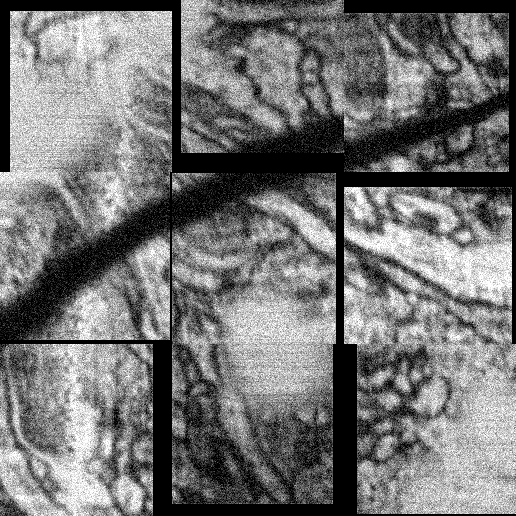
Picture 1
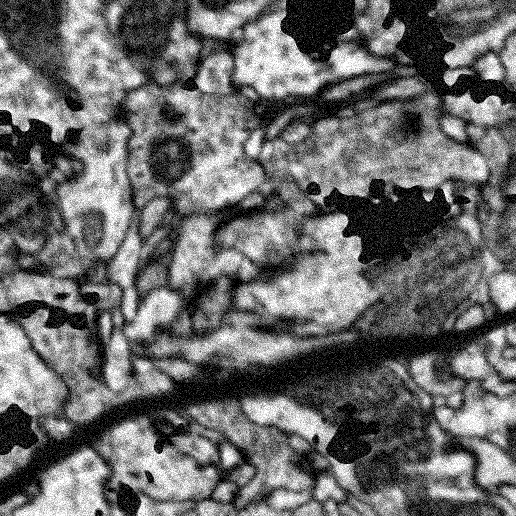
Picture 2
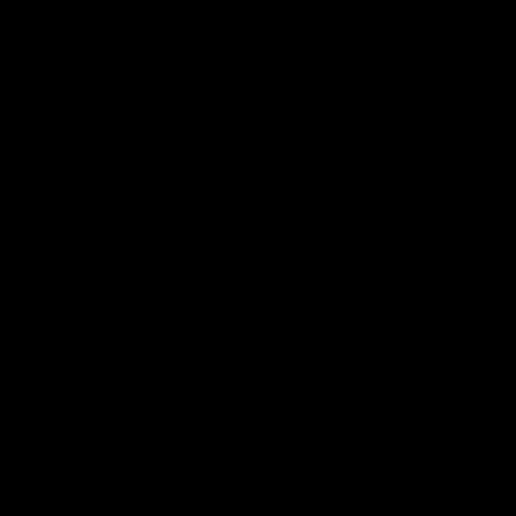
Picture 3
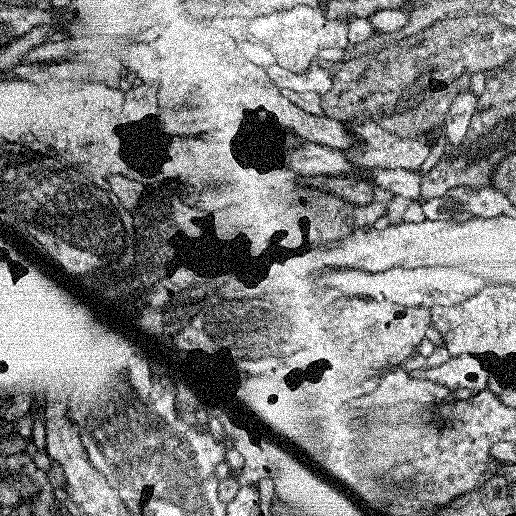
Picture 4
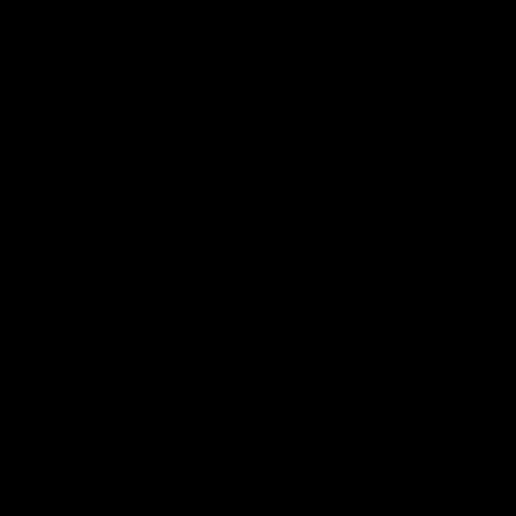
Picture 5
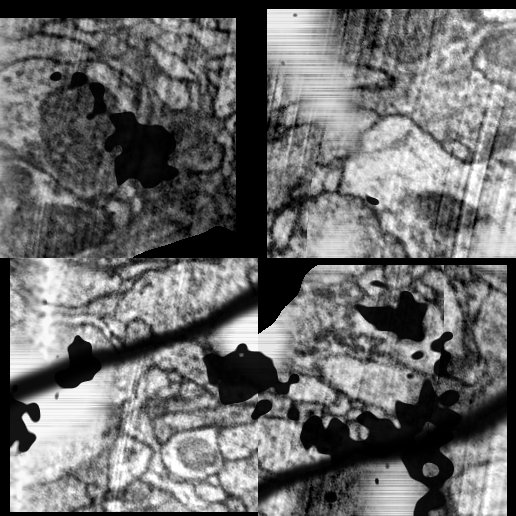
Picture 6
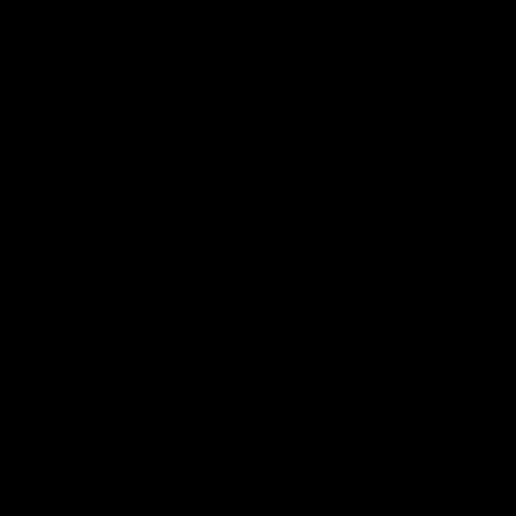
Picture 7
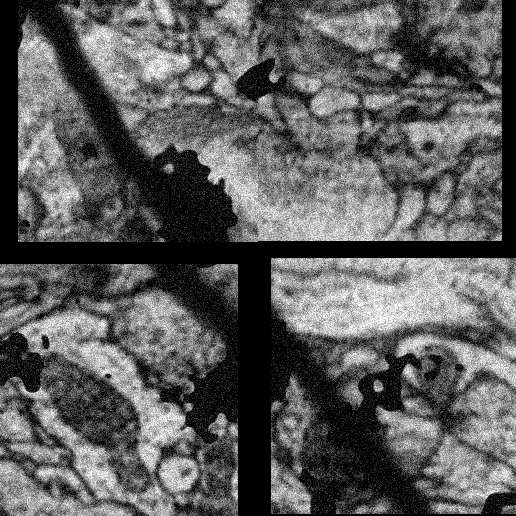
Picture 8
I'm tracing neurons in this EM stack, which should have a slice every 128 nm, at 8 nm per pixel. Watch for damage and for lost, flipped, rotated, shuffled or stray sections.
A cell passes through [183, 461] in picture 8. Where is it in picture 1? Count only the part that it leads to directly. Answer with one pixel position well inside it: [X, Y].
[128, 494]

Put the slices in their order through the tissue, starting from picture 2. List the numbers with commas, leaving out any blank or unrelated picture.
2, 6, 8, 4, 1

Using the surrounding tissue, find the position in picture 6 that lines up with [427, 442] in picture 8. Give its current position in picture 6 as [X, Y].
[182, 37]

